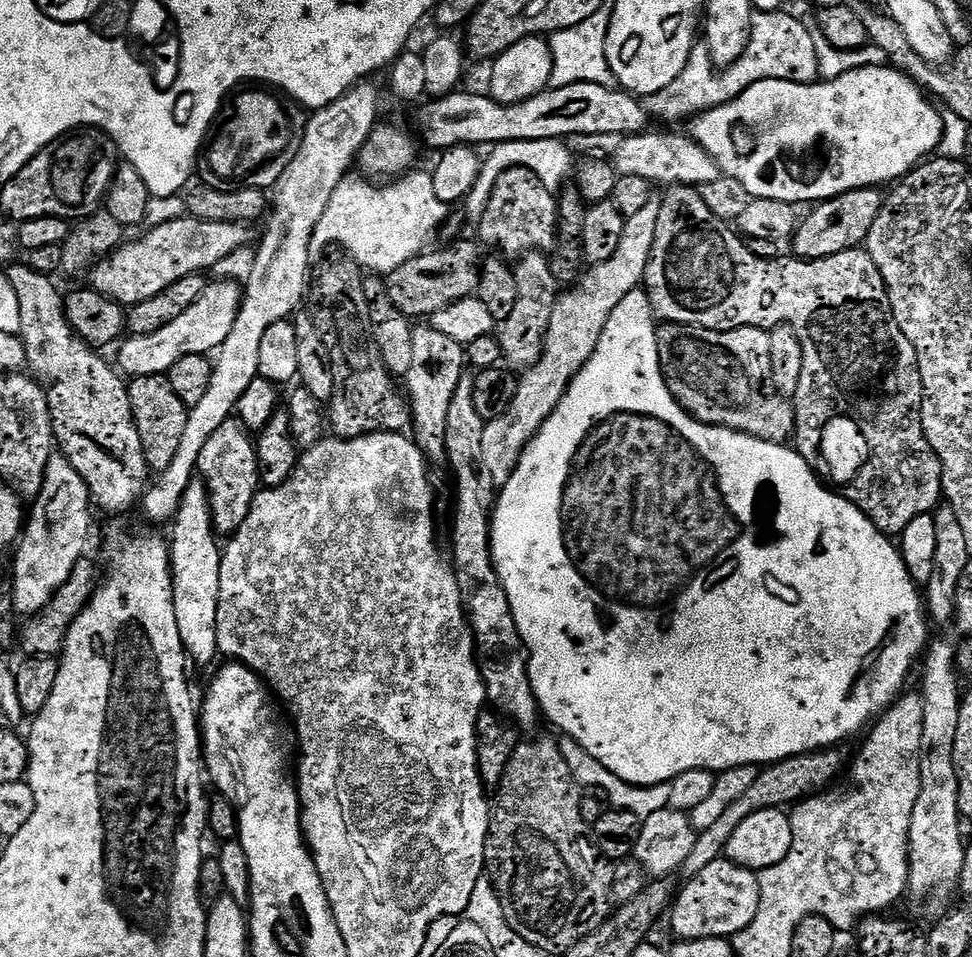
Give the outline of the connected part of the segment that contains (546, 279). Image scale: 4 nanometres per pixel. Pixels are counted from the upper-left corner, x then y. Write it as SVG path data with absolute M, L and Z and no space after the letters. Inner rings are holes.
M528 252L515 261L518 302L514 305L514 311L511 312L510 318L501 320L498 324L502 360L509 369L527 370L532 368L538 362L544 349L544 335L550 326L550 314L554 314L558 295L558 285L548 262L549 257L543 252Z

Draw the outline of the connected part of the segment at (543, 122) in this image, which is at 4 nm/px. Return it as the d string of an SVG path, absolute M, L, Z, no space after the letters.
M571 84L561 88L552 88L540 92L524 104L499 104L491 95L479 96L476 92L457 90L447 98L437 99L420 116L420 132L424 140L432 148L447 150L460 145L479 146L486 144L493 146L500 143L514 142L515 140L556 139L570 136L593 136L606 134L625 138L635 136L645 131L650 117L644 111L644 105L637 97L616 88L607 88L597 84Z

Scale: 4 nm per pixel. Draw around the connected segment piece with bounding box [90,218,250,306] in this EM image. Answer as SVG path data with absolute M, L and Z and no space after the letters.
M191 218L149 228L144 232L145 236L140 236L137 240L129 239L91 269L91 291L100 292L121 306L146 302L146 298L162 294L162 290L174 286L174 282L187 276L207 273L222 258L240 247L249 246L248 230L242 224L206 222Z

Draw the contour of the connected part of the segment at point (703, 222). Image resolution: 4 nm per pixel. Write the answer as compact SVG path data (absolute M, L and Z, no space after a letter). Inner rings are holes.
M672 186L665 192L668 193L662 196L658 210L658 230L654 230L654 250L650 250L650 262L646 266L642 285L644 291L648 293L652 314L657 321L665 324L684 324L687 328L705 328L715 332L729 332L735 328L762 328L765 330L781 326L793 328L798 342L802 346L802 358L804 359L798 390L794 397L796 409L795 451L800 453L801 458L812 467L812 471L820 477L825 485L831 486L854 507L864 511L872 525L889 538L899 537L900 533L906 530L906 526L910 526L910 522L914 522L914 518L929 515L942 500L940 487L942 466L938 462L934 450L928 445L928 440L924 437L922 430L922 418L920 417L922 374L914 346L910 346L906 334L902 334L902 330L894 322L892 307L888 301L888 291L884 288L884 279L878 266L874 266L870 254L863 247L859 247L847 248L830 258L821 260L801 260L799 258L791 258L792 260L788 261L784 261L783 258L763 260L751 252L747 243L725 221L710 214L710 209L707 208L706 202L702 202L700 193L695 187Z

